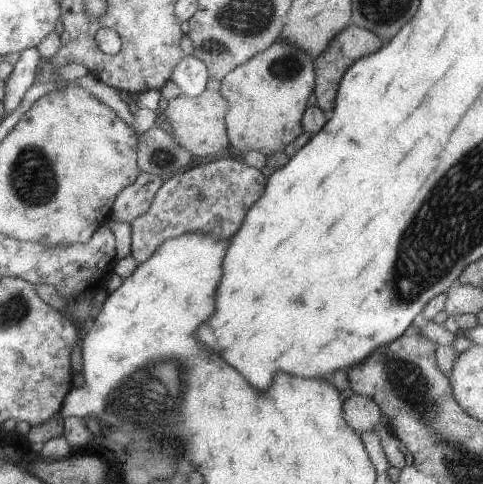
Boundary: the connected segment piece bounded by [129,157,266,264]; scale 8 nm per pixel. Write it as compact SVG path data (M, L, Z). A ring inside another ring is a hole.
M231 157L197 164L185 172L167 176L153 195L147 212L129 222L130 255L137 264L141 264L163 242L193 232L228 240L244 224L244 218L257 198L261 198L265 181L261 171Z

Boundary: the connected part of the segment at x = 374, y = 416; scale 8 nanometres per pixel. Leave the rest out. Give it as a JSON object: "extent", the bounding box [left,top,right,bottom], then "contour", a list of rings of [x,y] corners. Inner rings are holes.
{"extent":[344,394,380,435],"contour":[[[353,394],[345,399],[344,414],[349,427],[358,435],[373,431],[373,426],[379,422],[380,410],[372,398]]]}

